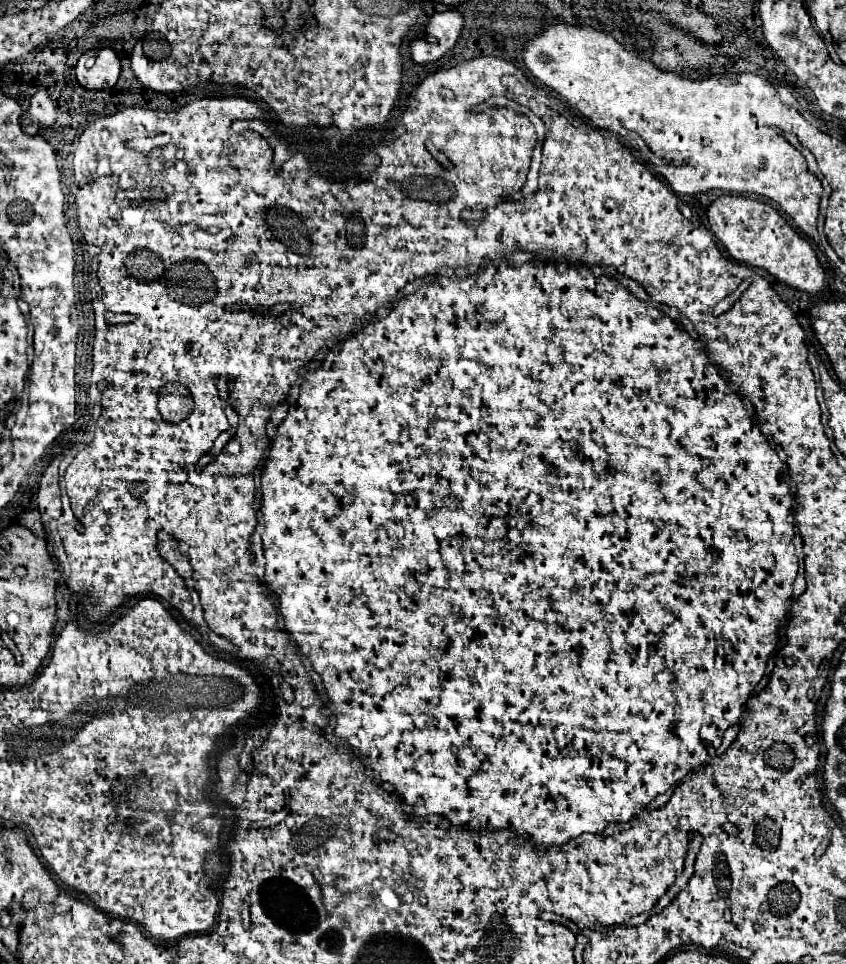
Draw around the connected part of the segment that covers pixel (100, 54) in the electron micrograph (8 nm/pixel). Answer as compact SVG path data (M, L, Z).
M95 48L79 58L75 66L75 78L85 90L107 90L115 86L119 70L119 58L111 48Z

